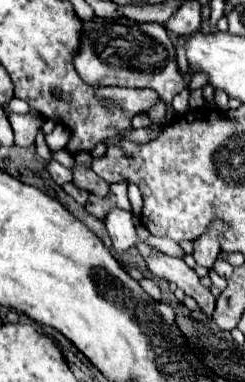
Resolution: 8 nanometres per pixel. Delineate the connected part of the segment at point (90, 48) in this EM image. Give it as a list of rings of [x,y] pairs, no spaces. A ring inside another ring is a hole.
[[[129,18],[85,20],[81,48],[75,58],[75,68],[79,76],[93,88],[99,86],[153,88],[167,105],[164,126],[175,122],[177,118],[171,105],[171,98],[185,90],[189,84],[187,78],[179,72],[175,46],[169,38],[169,32],[161,24],[135,22]],[[99,80],[107,80],[107,84],[99,84]]]

